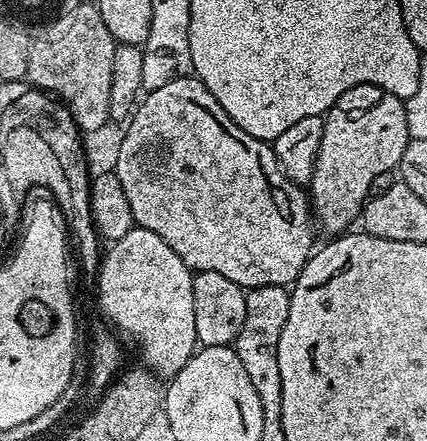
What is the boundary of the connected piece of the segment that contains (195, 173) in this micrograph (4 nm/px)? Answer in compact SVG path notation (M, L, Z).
M193 75L172 79L164 87L147 92L137 102L125 128L126 135L124 143L121 144L120 159L117 160L114 173L120 179L120 183L124 187L124 196L132 206L134 224L137 228L147 229L160 235L160 239L164 239L164 243L168 243L168 247L172 247L172 251L176 251L176 255L180 255L180 259L191 271L216 271L217 274L224 275L225 278L238 284L242 290L249 291L256 287L272 287L273 285L293 286L294 282L298 280L300 271L306 266L306 260L310 258L310 254L315 248L316 222L312 216L307 190L303 186L289 181L276 159L273 148L267 142L248 135L248 131L244 131L239 125L232 123L228 111L224 111L224 107L220 107L220 103L216 103L212 91L208 91L208 87L204 87L204 83Z

